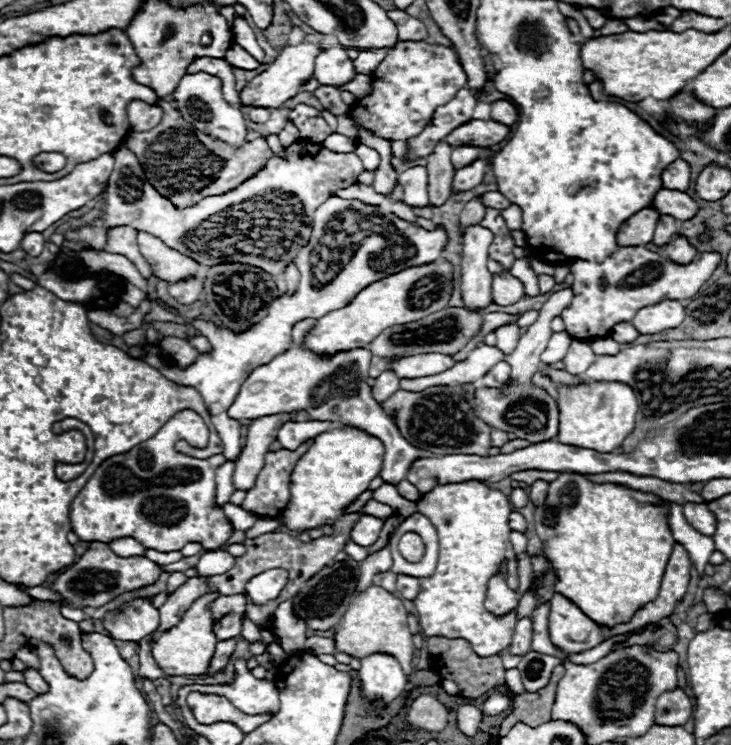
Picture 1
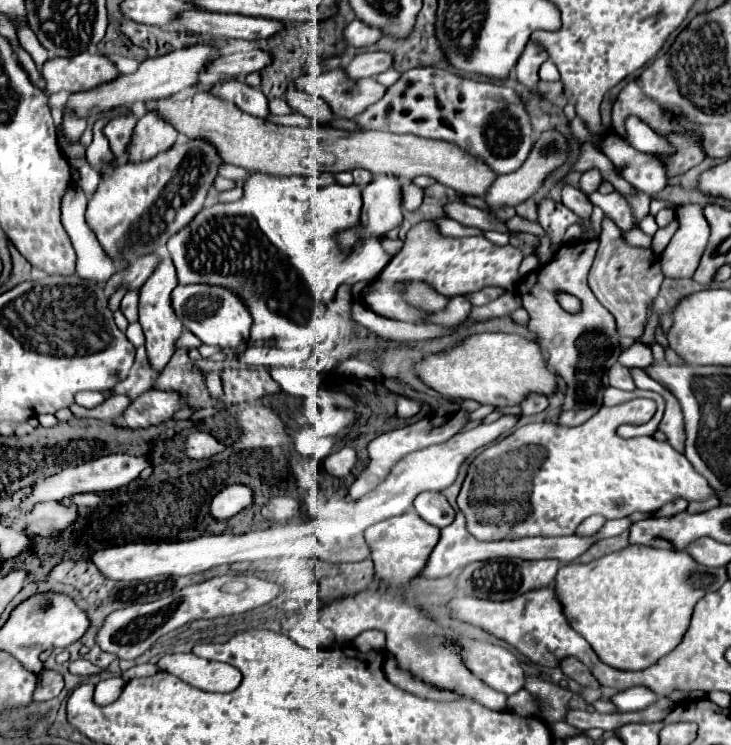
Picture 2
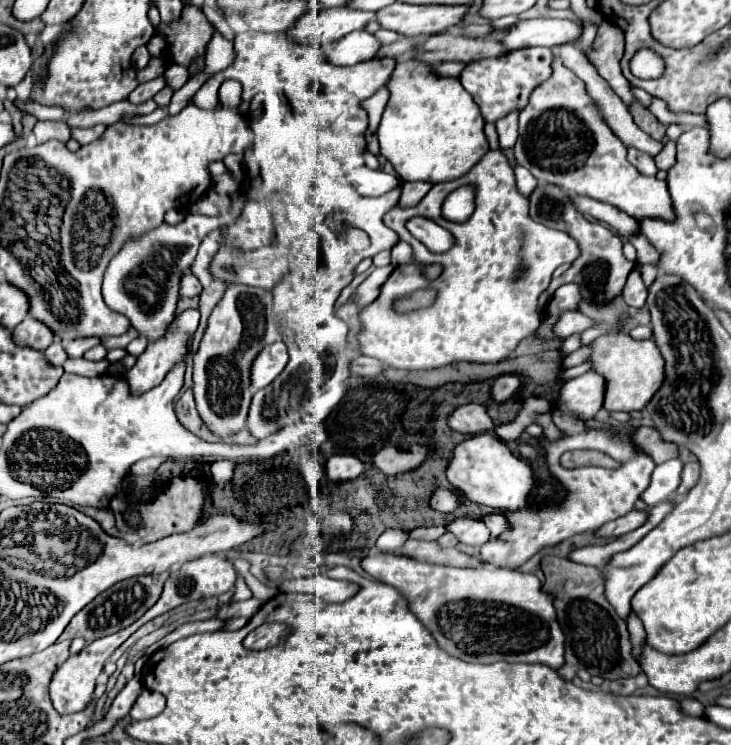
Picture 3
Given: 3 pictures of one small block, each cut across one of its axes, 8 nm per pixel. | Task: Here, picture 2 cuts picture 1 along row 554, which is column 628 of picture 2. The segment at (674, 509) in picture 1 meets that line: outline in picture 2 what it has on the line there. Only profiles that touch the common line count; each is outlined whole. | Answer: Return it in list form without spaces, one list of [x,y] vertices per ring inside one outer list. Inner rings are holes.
[[[636,686],[632,690],[624,690],[618,692],[612,702],[616,704],[616,708],[620,712],[632,712],[632,710],[640,710],[646,708],[648,704],[653,704],[658,699],[657,695],[650,690],[644,690],[644,686]]]

